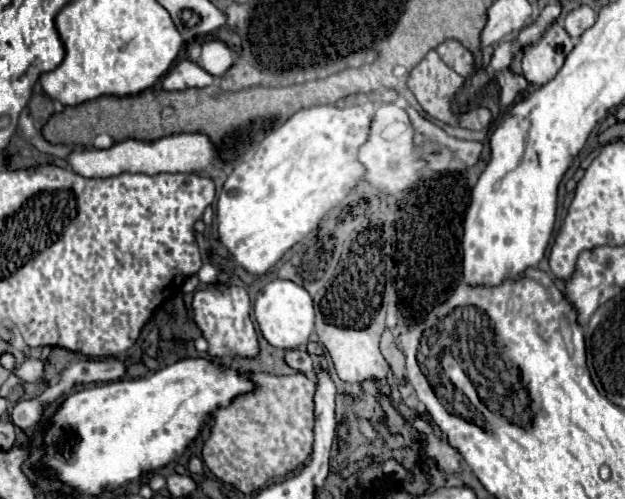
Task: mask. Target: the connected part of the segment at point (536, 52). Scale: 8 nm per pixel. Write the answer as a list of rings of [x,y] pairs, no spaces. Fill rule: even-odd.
[[[552,25],[538,43],[530,45],[522,57],[522,71],[530,83],[548,83],[562,67],[566,55],[574,49],[572,37],[560,27]]]

